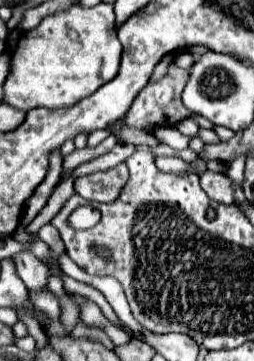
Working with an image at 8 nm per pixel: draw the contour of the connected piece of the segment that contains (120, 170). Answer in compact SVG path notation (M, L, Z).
M121 162L105 172L95 172L75 180L75 192L89 202L113 202L113 198L117 198L117 192L121 192L121 186L125 186L127 180L129 170L125 162Z

